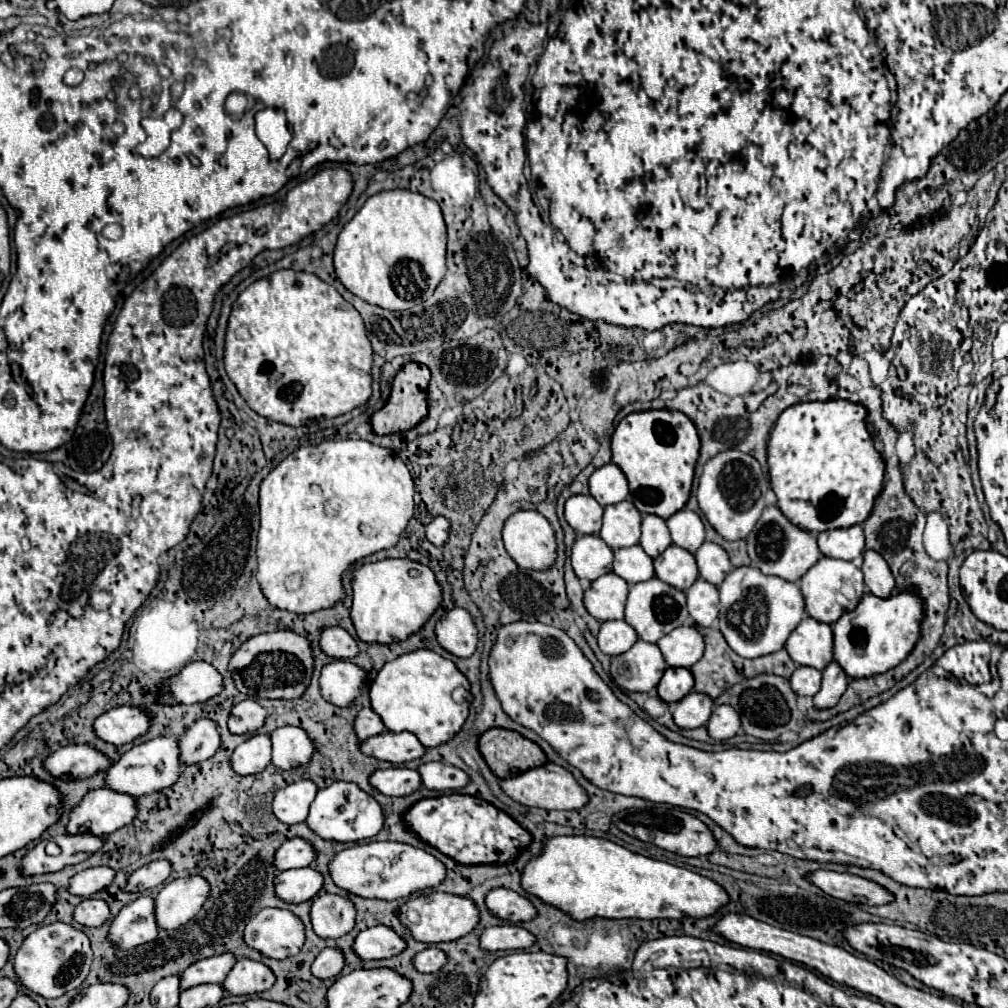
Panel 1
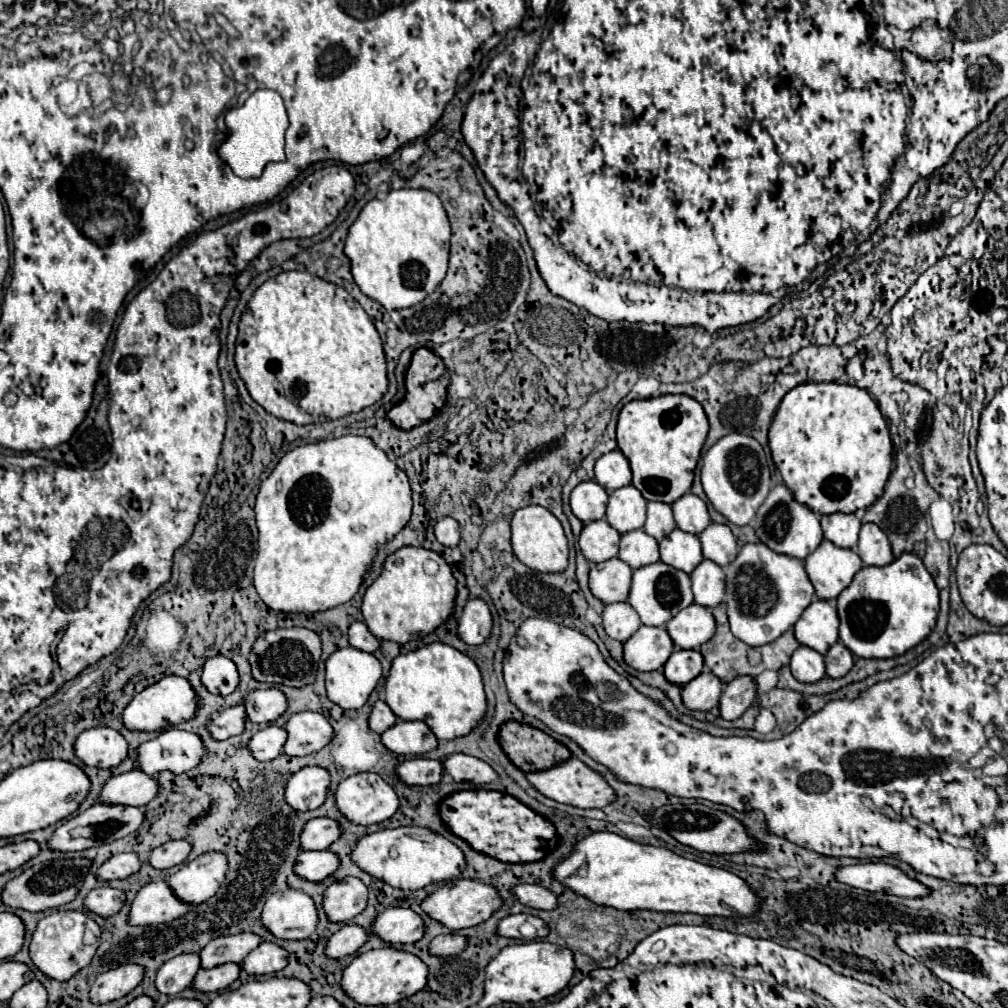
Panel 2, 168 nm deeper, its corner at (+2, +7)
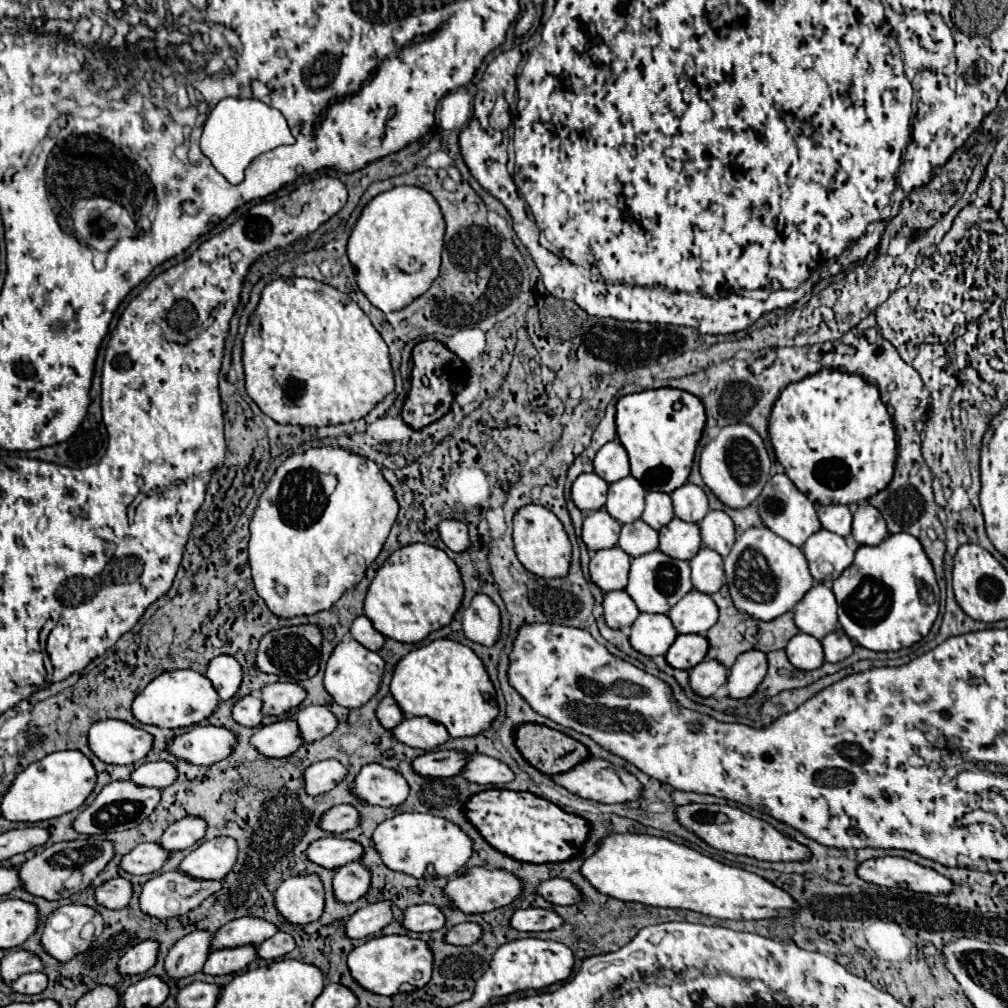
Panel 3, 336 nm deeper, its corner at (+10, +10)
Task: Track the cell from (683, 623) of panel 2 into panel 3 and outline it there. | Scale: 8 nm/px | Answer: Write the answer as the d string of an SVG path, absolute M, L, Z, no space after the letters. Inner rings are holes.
M694 589L670 609L668 617L672 619L678 633L704 635L718 621L718 609L710 595Z

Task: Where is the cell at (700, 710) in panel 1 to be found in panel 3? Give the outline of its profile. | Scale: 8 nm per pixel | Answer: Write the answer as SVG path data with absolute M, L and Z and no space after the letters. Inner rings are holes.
M704 659L702 663L690 669L692 689L702 697L714 695L726 681L728 681L728 669L720 665L720 661Z

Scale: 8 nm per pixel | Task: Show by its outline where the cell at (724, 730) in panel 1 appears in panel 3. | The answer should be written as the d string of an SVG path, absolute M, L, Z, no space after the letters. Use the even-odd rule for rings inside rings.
M750 649L748 653L742 653L736 663L730 667L728 675L728 689L730 697L734 699L744 699L750 697L760 681L764 679L768 669L768 659L766 653L760 653L758 649Z

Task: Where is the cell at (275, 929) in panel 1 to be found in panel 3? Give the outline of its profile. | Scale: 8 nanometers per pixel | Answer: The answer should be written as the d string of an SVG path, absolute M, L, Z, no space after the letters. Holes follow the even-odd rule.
M296 875L280 883L276 891L276 909L290 923L306 925L324 911L324 885L318 875Z

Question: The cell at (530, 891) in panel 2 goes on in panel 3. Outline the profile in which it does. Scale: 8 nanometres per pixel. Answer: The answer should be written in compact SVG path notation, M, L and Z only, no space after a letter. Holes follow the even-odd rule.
M554 877L540 883L538 893L554 905L574 905L582 901L582 891L576 885L572 885L572 881L562 877Z

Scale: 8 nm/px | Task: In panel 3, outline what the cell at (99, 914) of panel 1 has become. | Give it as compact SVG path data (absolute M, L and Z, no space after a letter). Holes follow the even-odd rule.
M124 877L110 879L96 889L94 897L100 905L104 905L108 909L124 909L132 897L132 883Z

